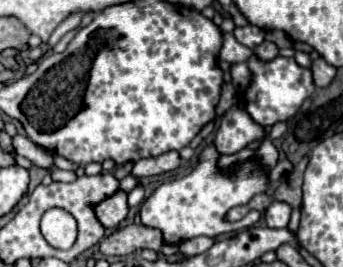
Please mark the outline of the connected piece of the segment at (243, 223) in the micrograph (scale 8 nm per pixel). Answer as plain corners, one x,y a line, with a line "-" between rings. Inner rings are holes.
212,144
206,146
202,152
200,164
188,176
184,176
180,180
172,180
168,184
162,184
160,188
154,190
154,194
150,198
146,198
142,202
142,206
140,206
142,224
148,228
160,230
166,244
180,244
180,242
196,238
196,236
220,236
220,234
250,228
258,222
260,212
256,212
256,210
250,210
238,222
224,222
224,214
234,206
248,204
252,200
252,196
266,190
268,176
264,174
260,162
254,158
230,176
230,174
222,174
218,170
218,166
216,166
218,156
220,154
216,152
216,148

